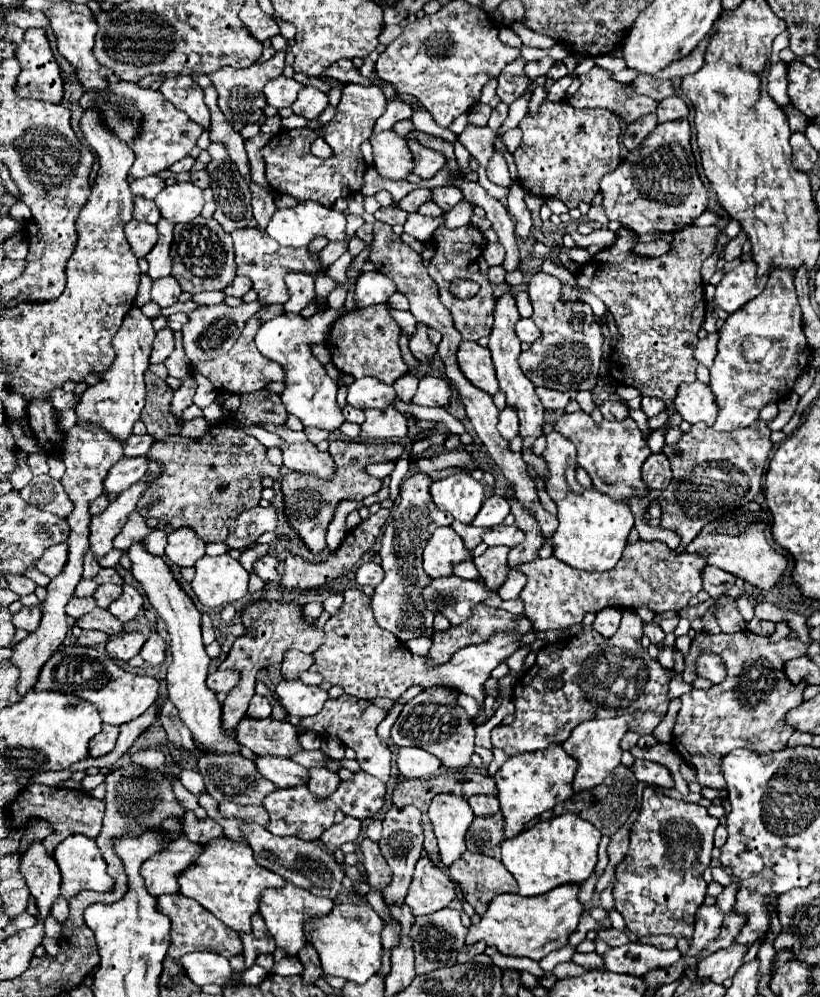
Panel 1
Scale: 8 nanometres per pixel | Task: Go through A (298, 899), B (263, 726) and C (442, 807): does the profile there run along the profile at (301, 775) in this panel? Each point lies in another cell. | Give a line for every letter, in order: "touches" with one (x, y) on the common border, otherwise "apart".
A: apart
B: touches (273, 756)
C: apart

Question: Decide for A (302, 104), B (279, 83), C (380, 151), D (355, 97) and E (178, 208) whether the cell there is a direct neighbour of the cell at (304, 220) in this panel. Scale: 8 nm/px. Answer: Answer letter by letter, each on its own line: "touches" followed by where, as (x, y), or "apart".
A: apart
B: apart
C: apart
D: touches (317, 202)
E: apart

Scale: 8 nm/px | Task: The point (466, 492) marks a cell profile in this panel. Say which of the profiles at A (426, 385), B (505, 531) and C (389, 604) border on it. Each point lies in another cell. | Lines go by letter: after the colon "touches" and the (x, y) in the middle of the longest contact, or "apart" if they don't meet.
A: apart
B: apart
C: touches (436, 506)

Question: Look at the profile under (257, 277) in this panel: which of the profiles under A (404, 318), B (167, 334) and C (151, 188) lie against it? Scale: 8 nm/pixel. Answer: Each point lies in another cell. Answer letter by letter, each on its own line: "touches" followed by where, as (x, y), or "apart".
A: apart
B: apart
C: apart

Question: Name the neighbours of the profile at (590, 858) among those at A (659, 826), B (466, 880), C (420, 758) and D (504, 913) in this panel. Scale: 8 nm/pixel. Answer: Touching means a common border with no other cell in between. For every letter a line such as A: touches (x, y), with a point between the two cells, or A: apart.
A: apart
B: touches (511, 874)
C: apart
D: touches (547, 891)

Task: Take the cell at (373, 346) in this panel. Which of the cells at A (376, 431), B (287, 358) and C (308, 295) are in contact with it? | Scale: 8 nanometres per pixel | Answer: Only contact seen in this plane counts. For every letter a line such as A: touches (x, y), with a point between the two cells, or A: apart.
A: apart
B: touches (332, 326)
C: apart

